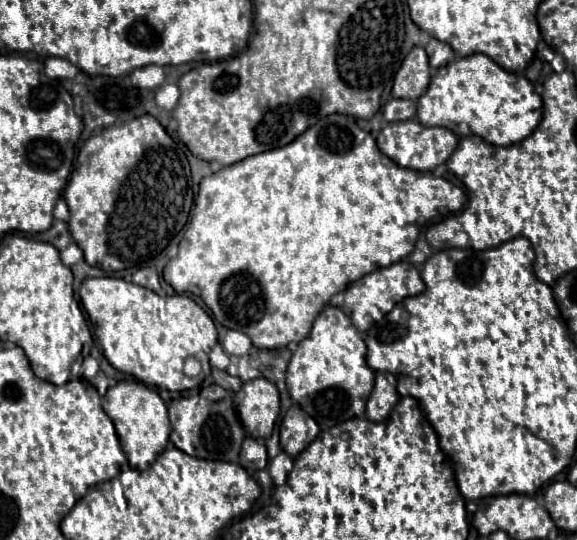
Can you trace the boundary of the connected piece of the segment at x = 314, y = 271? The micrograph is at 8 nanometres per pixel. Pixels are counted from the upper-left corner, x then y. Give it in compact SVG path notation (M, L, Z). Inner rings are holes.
M329 115L329 117L321 119L319 123L315 123L313 127L309 127L307 133L299 135L293 143L279 147L279 149L273 149L273 151L265 151L265 153L247 157L239 163L223 167L215 175L205 177L199 185L199 193L197 193L197 201L193 207L191 221L189 221L189 225L183 233L183 239L179 243L179 253L177 253L177 257L173 257L165 265L163 279L177 293L193 293L193 295L201 297L203 303L211 309L215 321L219 321L227 329L235 329L235 331L249 335L255 347L259 347L259 349L287 347L291 341L299 343L301 339L305 339L305 335L309 335L315 317L319 315L319 311L329 303L329 299L335 293L345 291L349 283L361 279L363 275L367 275L371 271L389 267L389 265L399 263L405 257L409 257L413 247L415 247L415 241L419 237L421 227L437 216L461 211L463 203L465 203L465 193L459 187L451 185L447 179L433 177L427 171L413 171L413 169L399 167L389 157L385 157L377 149L375 139L367 131L359 129L357 123L353 121L353 117Z

